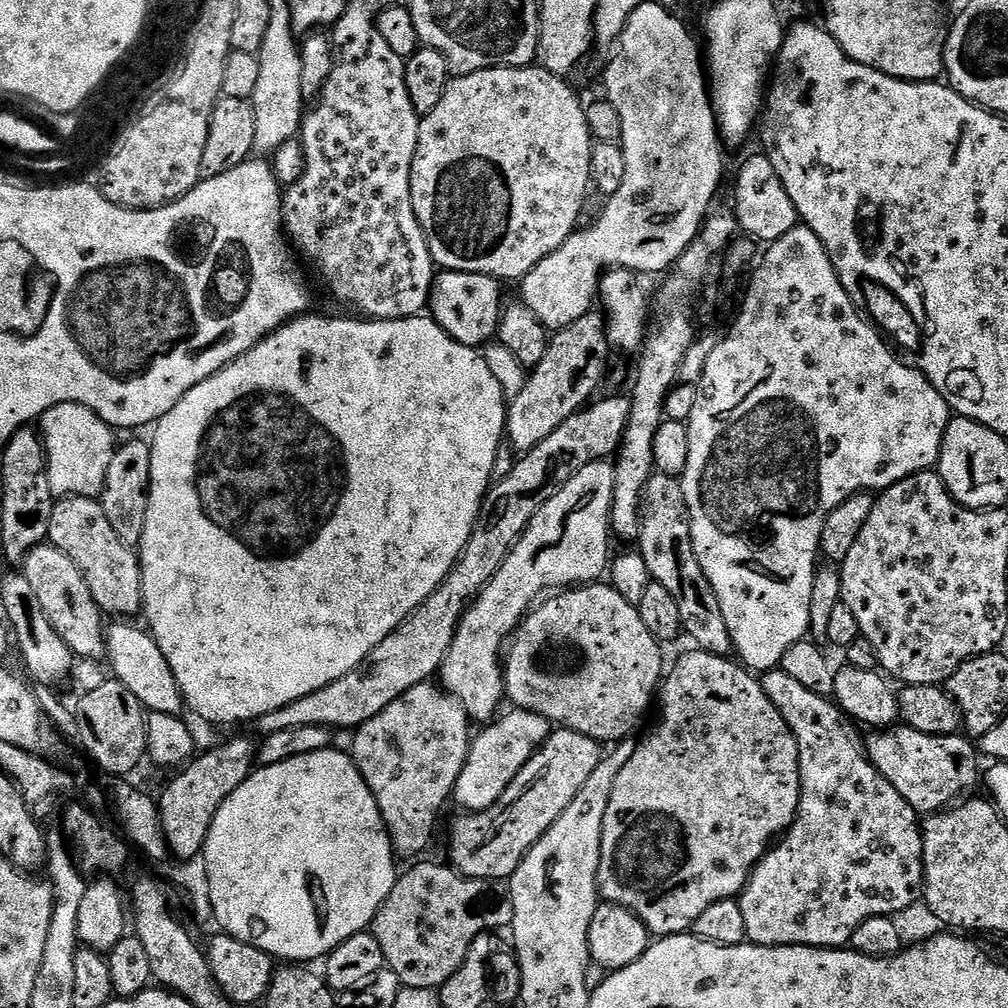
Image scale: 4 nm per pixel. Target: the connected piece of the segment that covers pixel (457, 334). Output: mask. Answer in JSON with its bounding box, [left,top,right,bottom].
[430,271,502,349]

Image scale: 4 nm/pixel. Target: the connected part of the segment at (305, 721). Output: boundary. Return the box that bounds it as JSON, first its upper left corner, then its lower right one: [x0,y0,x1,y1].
[258,395,632,734]

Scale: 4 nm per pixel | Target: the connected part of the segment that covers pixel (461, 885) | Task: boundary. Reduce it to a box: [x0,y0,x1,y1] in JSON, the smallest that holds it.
[370,864,512,989]

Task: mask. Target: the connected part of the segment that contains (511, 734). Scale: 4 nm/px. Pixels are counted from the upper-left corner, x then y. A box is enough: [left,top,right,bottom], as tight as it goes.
[454,711,550,813]

